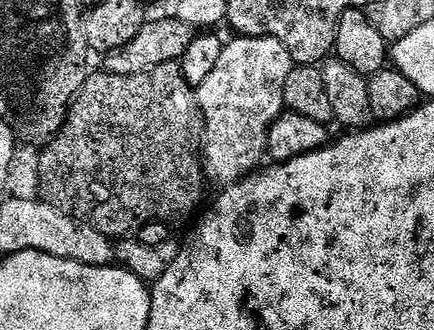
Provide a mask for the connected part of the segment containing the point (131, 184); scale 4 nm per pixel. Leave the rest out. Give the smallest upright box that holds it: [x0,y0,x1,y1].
[38,63,205,241]

